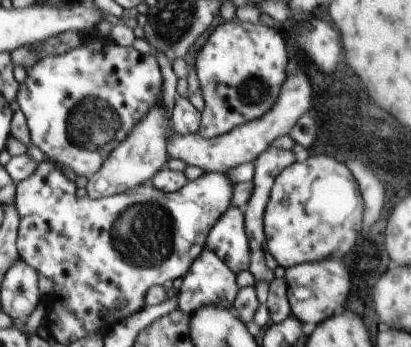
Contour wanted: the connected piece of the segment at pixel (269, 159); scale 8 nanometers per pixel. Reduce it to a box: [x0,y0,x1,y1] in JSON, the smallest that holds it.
[243,146,294,282]

